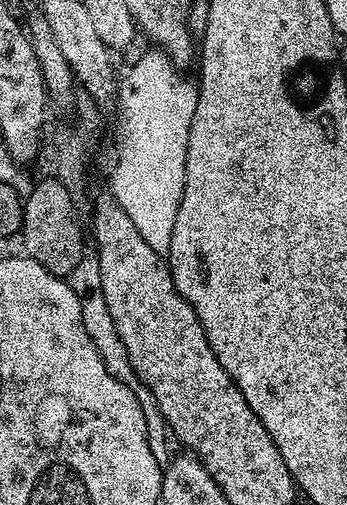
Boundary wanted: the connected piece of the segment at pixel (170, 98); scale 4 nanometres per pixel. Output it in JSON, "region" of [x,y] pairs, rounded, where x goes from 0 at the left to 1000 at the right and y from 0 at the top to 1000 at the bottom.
{"region":[[[432,97],[378,133],[366,150],[337,164],[343,196],[343,295],[331,335],[320,347],[314,376],[340,404],[380,432],[395,457],[455,505],[478,507],[496,485],[499,446],[507,444],[510,414],[519,412],[539,354],[539,311],[545,255],[573,198],[573,174],[559,162],[516,150],[519,135],[470,101]]]}

